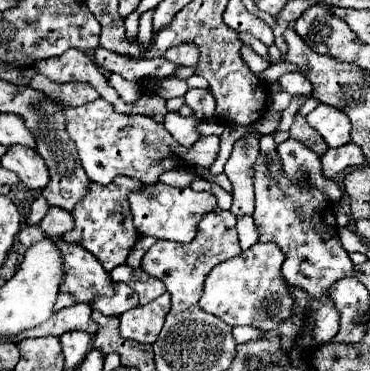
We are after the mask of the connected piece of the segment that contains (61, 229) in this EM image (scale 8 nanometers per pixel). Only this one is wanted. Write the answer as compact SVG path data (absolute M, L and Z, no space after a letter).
M50 207L48 213L44 215L44 219L40 221L40 229L48 235L48 237L62 237L64 233L68 233L74 227L74 219L68 211L60 209L60 207Z

